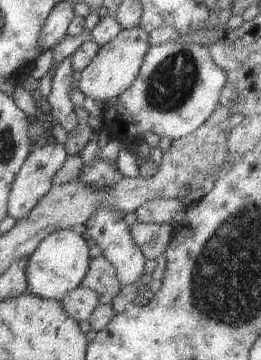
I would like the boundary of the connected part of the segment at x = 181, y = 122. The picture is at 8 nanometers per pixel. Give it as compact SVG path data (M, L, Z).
M167 42L149 46L139 75L115 100L106 103L102 119L104 129L111 129L111 137L127 139L127 143L142 142L144 135L155 133L159 137L167 137L175 141L181 139L195 129L199 129L220 103L222 91L227 83L227 74L213 61L207 46L187 42Z

